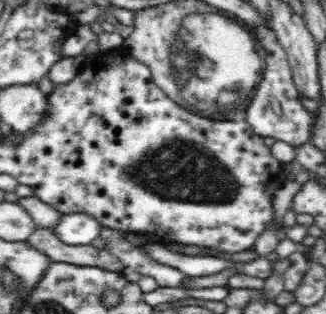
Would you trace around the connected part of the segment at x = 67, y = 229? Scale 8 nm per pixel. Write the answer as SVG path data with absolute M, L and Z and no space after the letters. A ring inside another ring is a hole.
M84 213L62 214L54 235L68 245L91 244L101 236L101 223Z

